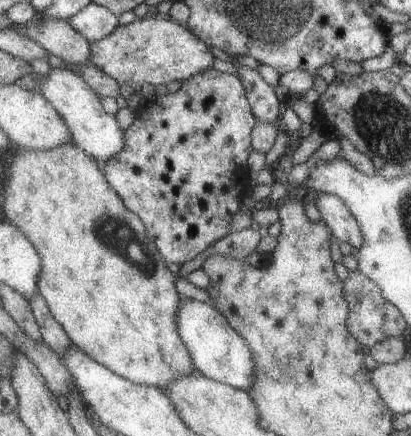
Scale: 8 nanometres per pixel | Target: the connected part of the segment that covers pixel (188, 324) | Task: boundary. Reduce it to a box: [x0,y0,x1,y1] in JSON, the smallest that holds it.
[179,298,255,393]

